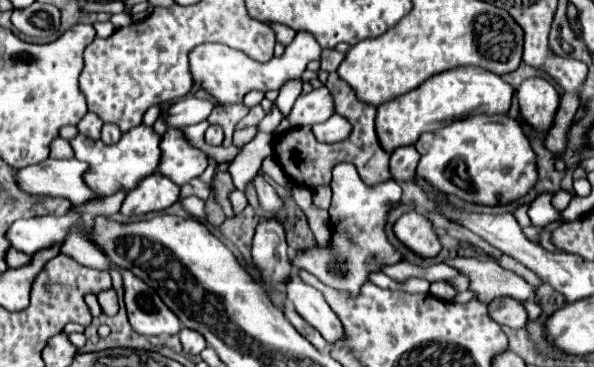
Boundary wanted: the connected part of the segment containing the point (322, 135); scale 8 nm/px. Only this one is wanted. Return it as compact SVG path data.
M334 114L330 120L326 120L324 124L314 124L312 132L320 142L338 142L342 138L346 138L350 134L352 126L348 124L346 118L342 118L340 114Z

